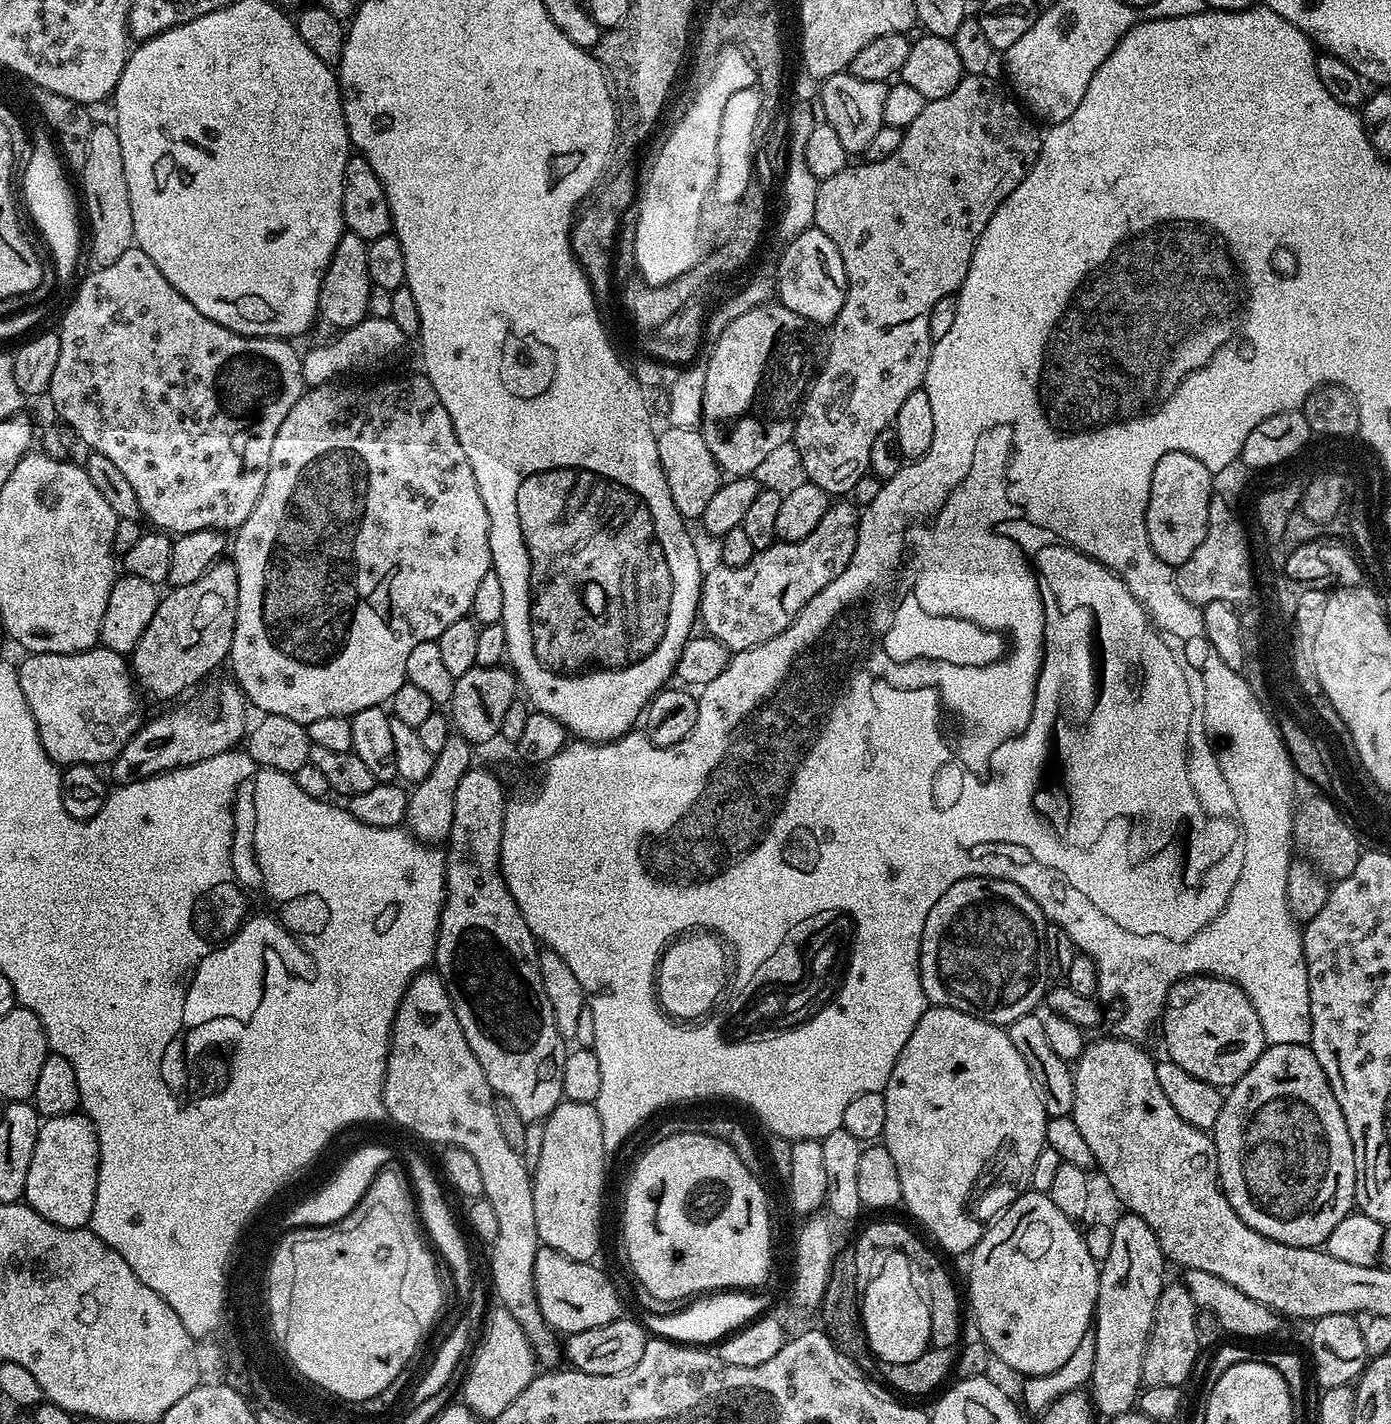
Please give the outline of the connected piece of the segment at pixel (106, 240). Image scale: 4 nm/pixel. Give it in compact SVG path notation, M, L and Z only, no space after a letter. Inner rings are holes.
M97 123L90 130L90 134L87 137L86 142L86 164L78 174L78 180L80 180L80 188L84 191L84 202L82 198L82 204L88 207L88 228L92 231L92 260L93 265L105 268L110 266L110 262L118 262L118 258L122 258L122 254L126 254L126 250L130 250L134 247L134 218L132 217L132 211L130 210L130 194L126 190L126 174L124 173L124 167L122 166L122 142L118 142L118 134L115 127L111 123L100 124Z

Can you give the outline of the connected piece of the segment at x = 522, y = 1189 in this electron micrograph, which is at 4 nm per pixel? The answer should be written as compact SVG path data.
M434 970L417 973L407 988L404 1014L414 1017L414 1025L410 1028L410 1038L393 1037L389 1041L387 1070L384 1073L383 1104L387 1117L398 1122L406 1129L414 1132L428 1142L438 1142L440 1146L456 1147L466 1150L478 1165L482 1174L484 1187L483 1199L490 1202L494 1215L498 1218L498 1238L491 1241L492 1248L492 1288L496 1291L499 1303L516 1320L517 1326L524 1333L532 1355L541 1365L556 1366L562 1360L562 1344L557 1333L548 1327L542 1318L542 1310L536 1301L532 1267L536 1257L538 1241L536 1223L534 1222L534 1194L532 1193L532 1177L523 1165L521 1153L511 1148L499 1129L495 1108L495 1095L489 1086L485 1074L470 1050L461 1024L453 1012L452 999L445 988L444 980Z

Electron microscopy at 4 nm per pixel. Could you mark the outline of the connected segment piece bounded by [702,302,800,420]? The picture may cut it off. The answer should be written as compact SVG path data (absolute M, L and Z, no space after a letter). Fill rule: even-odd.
M765 302L746 310L741 316L735 316L729 324L719 329L716 345L708 356L708 364L703 365L704 370L704 411L702 420L720 420L720 416L736 416L736 412L744 412L748 408L748 400L752 400L752 388L756 388L756 376L760 376L760 364L764 364L764 356L768 356L768 344L772 344L772 336L776 332L788 332L788 328L800 328L800 316L794 314L779 302Z

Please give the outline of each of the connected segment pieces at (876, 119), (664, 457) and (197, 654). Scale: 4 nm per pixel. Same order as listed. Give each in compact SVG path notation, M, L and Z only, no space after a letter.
M845 70L826 78L819 88L823 123L829 124L837 132L847 152L862 154L866 146L870 146L874 134L878 134L878 130L885 125L882 110L886 107L889 85L885 82L866 82L866 78L858 78Z
M668 426L656 438L658 458L666 478L666 486L670 486L670 498L674 498L674 506L685 521L699 521L703 517L706 506L710 506L710 498L718 494L722 483L722 473L714 454L706 446L703 431L699 427Z
M221 559L219 562L213 564L211 568L208 568L206 574L202 574L202 578L198 578L198 582L190 582L181 588L172 588L169 593L169 596L165 595L161 599L160 604L154 610L154 618L150 618L150 626L142 634L142 638L138 642L136 649L130 653L130 671L135 683L141 689L144 687L150 695L161 696L164 700L178 695L179 692L186 691L187 688L194 687L203 676L210 675L220 663L225 663L228 660L228 651L232 649L232 635L234 634L234 626L236 625L236 607L238 606L238 574L236 573L236 565L232 563L231 559Z

